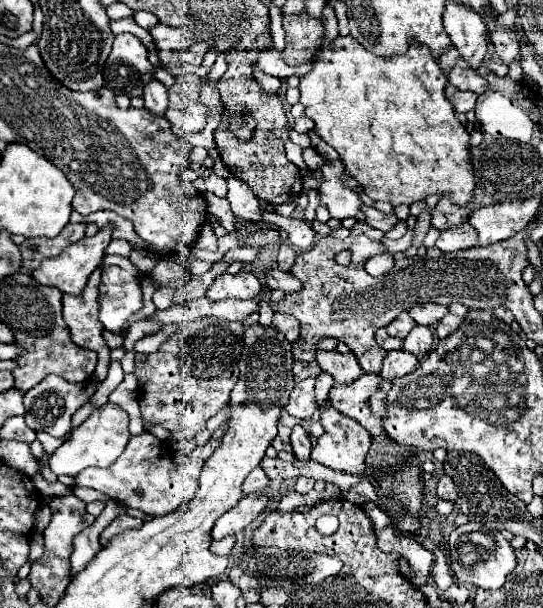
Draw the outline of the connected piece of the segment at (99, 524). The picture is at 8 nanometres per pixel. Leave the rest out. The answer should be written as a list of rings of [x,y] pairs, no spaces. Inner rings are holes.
[[[109,501],[107,507],[103,509],[103,513],[95,519],[93,525],[89,525],[87,529],[83,529],[75,539],[73,539],[73,555],[71,555],[71,579],[81,573],[81,569],[85,569],[89,565],[89,561],[93,561],[93,557],[99,553],[101,543],[99,543],[99,535],[105,529],[105,525],[109,525],[109,521],[113,521],[117,515],[125,513],[125,507],[117,501]]]

